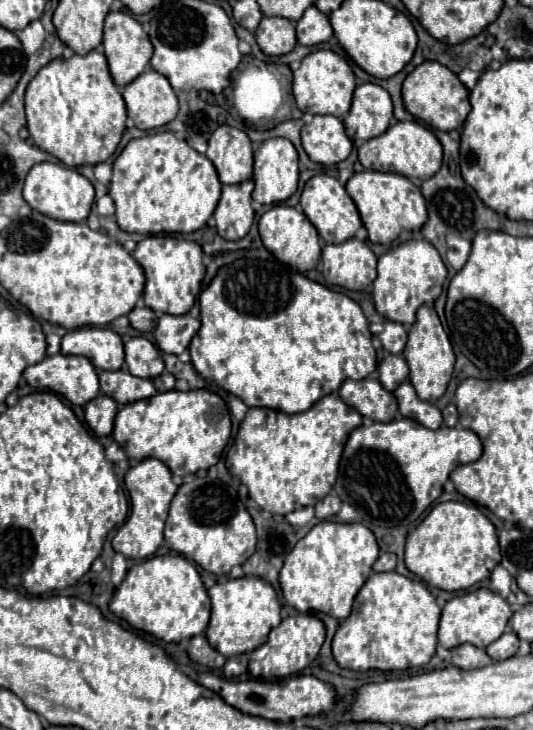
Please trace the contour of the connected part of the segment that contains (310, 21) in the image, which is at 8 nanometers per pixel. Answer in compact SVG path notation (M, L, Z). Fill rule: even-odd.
M316 6L306 8L302 18L296 22L296 38L304 46L316 46L332 38L332 26L326 14Z

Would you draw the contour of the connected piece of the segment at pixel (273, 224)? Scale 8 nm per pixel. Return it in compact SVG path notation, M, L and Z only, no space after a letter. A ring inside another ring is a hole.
M272 206L270 210L266 210L260 216L258 222L258 230L260 230L260 238L262 244L266 246L268 252L274 254L274 258L278 258L282 264L292 266L298 272L308 272L312 268L316 268L318 260L320 260L320 238L316 228L312 226L312 222L304 216L304 212L298 212L296 208L290 206Z

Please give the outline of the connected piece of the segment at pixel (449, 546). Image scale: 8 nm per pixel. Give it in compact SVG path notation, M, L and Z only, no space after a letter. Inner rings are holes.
M440 502L408 534L404 562L406 568L428 586L458 592L486 580L500 558L496 528L474 504Z

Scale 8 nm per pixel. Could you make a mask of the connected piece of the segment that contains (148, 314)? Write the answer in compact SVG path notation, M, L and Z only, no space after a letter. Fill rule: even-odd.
M136 306L128 314L128 320L130 320L130 326L136 328L138 332L150 332L150 330L154 330L158 316L148 306Z

